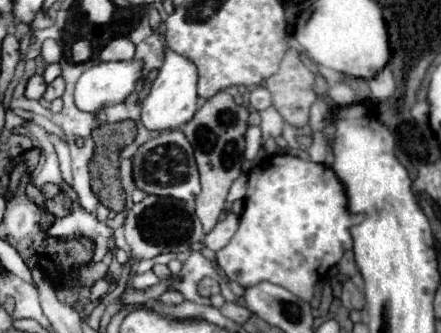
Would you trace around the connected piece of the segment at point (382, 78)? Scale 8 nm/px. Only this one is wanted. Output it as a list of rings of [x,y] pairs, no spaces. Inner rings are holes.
[[[384,67],[374,79],[370,79],[368,85],[370,85],[372,97],[378,99],[378,101],[390,99],[394,95],[394,75],[390,73],[388,67]]]

